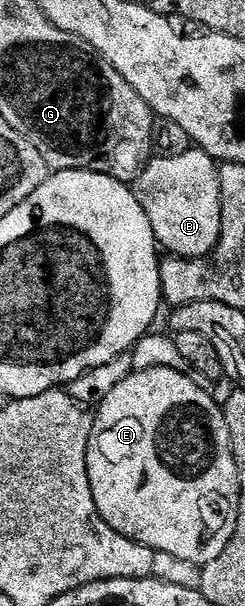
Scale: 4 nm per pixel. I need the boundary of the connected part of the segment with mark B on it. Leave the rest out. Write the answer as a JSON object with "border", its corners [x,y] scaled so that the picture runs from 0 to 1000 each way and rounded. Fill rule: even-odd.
{"border":[[[796,243],[710,262],[624,257],[555,294],[547,317],[563,335],[580,335],[580,348],[596,348],[596,361],[612,361],[612,375],[637,383],[637,403],[657,413],[686,411],[669,414],[698,422],[755,427],[841,424],[882,413],[906,381],[906,315],[890,267],[869,259]]]}

